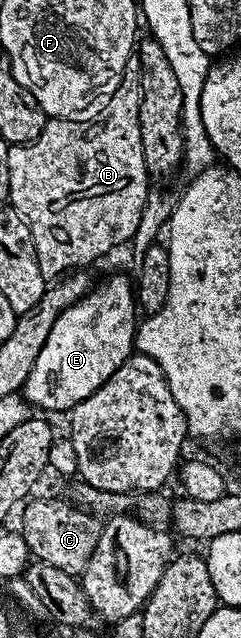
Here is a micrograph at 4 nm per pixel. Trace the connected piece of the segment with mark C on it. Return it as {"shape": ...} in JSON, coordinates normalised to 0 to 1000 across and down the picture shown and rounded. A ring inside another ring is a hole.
{"shape":[[[137,784],[104,792],[108,798],[87,798],[95,803],[83,823],[129,873],[324,903],[365,887],[365,875],[382,875],[398,850],[415,850],[427,817],[394,804],[336,793],[295,793],[286,788],[274,792],[257,784]]]}

